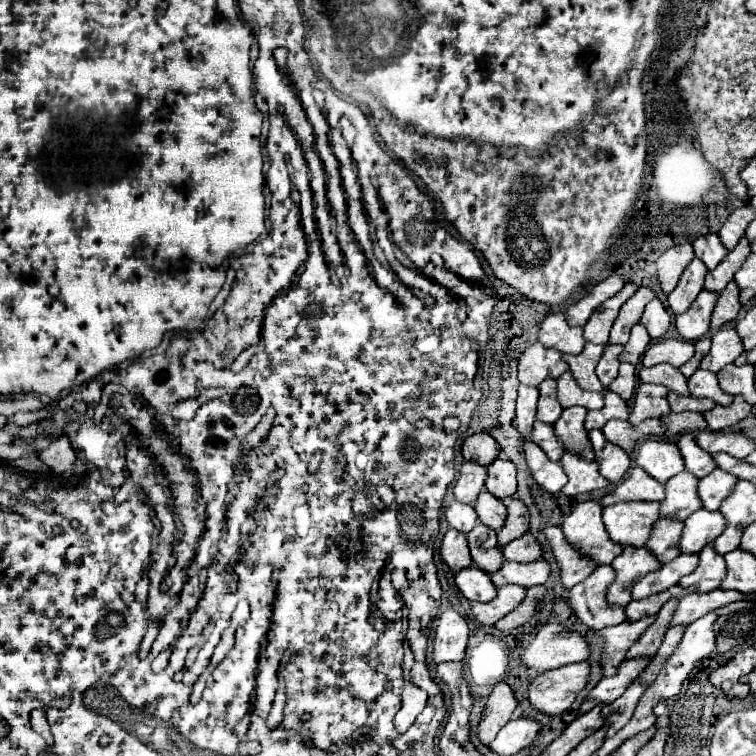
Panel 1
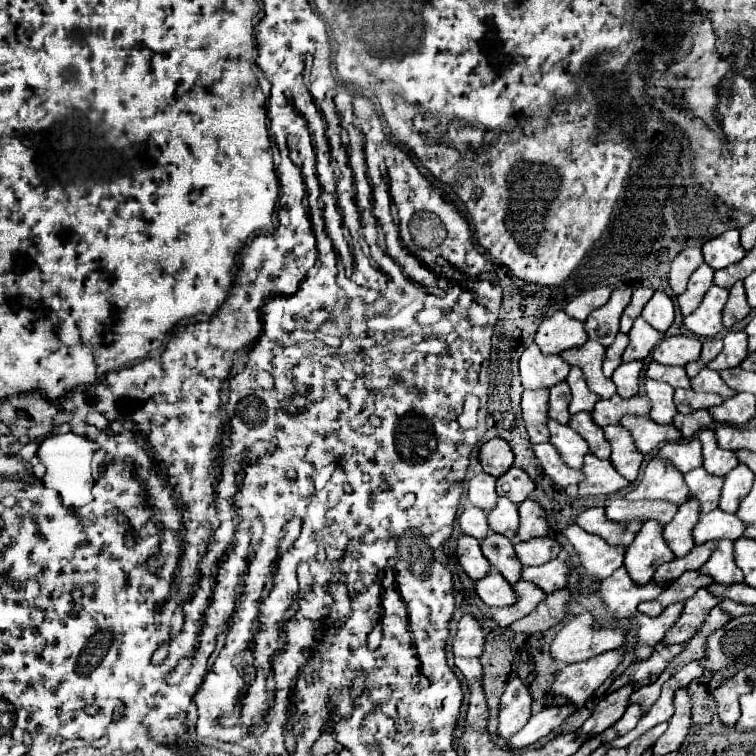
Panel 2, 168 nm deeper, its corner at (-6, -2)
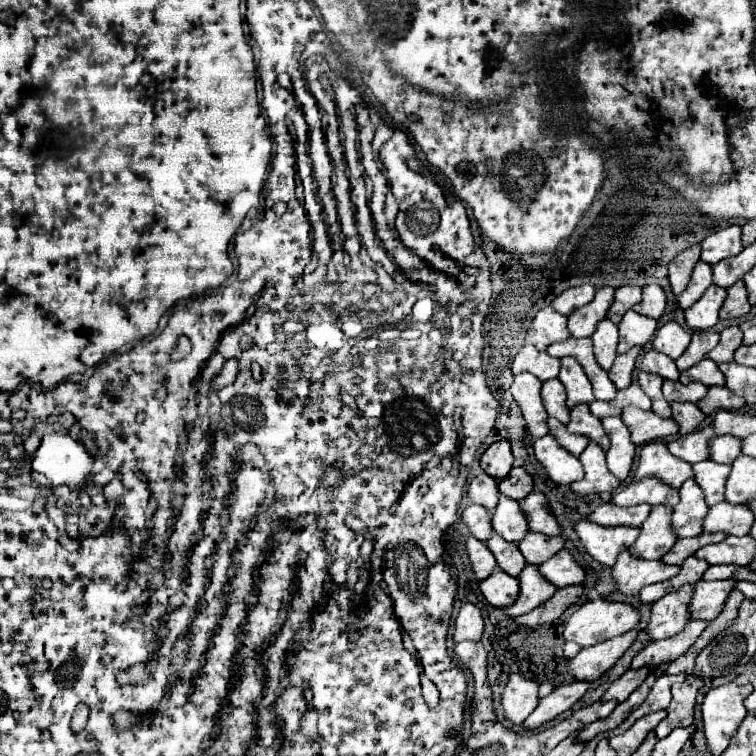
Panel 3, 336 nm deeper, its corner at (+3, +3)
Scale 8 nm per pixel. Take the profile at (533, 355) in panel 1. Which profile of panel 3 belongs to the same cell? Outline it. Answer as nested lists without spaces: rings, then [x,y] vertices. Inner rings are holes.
[[[524,344],[512,362],[512,374],[530,372],[540,382],[558,378],[558,370],[560,370],[560,360],[552,358],[546,352],[538,352],[532,344]]]

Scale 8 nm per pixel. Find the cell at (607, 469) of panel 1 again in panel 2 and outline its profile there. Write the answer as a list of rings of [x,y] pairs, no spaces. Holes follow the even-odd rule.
[[[607,425],[603,431],[605,431],[605,437],[607,437],[607,441],[611,443],[611,449],[613,449],[613,453],[611,453],[613,467],[627,481],[635,481],[637,475],[639,475],[643,453],[637,451],[633,437],[621,425]]]

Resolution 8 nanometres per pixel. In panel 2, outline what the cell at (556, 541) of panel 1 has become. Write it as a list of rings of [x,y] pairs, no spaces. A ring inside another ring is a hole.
[[[571,525],[563,531],[563,535],[571,541],[575,551],[583,561],[583,569],[587,575],[597,579],[607,579],[615,569],[623,565],[623,555],[619,547],[609,547],[605,539],[599,535],[589,535],[585,529]]]

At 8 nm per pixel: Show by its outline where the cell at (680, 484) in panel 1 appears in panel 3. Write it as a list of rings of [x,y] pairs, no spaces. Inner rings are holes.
[[[704,460],[704,462],[692,464],[692,468],[694,468],[694,480],[704,492],[706,504],[714,506],[714,504],[722,502],[724,500],[724,482],[728,478],[730,466],[716,464],[712,460]]]

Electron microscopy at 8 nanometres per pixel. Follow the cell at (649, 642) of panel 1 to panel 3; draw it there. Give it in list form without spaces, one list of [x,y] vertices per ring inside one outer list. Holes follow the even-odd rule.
[[[700,580],[694,586],[694,594],[688,606],[688,616],[690,620],[704,620],[710,622],[720,614],[720,606],[724,604],[724,598],[732,590],[734,582],[720,580],[720,582],[704,582]]]

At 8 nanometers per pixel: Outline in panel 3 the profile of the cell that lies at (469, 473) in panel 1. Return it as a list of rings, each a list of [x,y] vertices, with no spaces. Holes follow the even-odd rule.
[[[486,472],[478,474],[472,478],[470,486],[468,486],[468,498],[474,502],[474,504],[480,504],[488,510],[492,510],[500,498],[500,492],[498,492],[498,486],[496,486],[498,480],[494,480],[492,476],[488,476]]]

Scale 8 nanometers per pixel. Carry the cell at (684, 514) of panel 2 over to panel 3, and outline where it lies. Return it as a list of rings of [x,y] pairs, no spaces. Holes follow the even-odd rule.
[[[690,478],[680,488],[680,502],[672,510],[672,530],[678,538],[690,538],[700,534],[700,526],[708,506],[704,502],[704,494],[700,494],[700,486]]]

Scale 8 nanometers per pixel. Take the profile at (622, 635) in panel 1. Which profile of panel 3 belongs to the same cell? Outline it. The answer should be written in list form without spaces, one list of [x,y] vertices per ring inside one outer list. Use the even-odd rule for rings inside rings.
[[[682,586],[654,602],[648,624],[650,640],[674,636],[688,624],[688,598],[692,598],[692,586]]]

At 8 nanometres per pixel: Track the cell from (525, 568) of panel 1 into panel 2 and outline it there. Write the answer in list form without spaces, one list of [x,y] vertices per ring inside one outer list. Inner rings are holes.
[[[553,559],[545,565],[539,565],[539,567],[523,567],[521,579],[537,583],[545,593],[553,593],[553,591],[559,591],[567,585],[569,567],[565,561]]]

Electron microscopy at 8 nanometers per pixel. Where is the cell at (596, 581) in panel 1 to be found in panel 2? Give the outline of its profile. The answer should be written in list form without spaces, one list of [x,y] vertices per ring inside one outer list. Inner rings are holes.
[[[619,567],[611,577],[601,581],[601,597],[607,605],[607,613],[617,619],[625,619],[637,613],[637,605],[657,599],[665,585],[649,581],[649,585],[637,585],[631,581],[625,567]]]

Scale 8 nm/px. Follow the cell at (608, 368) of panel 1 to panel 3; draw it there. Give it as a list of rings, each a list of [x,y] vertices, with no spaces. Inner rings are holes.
[[[608,318],[602,320],[592,334],[594,342],[594,354],[600,364],[600,368],[608,370],[616,358],[616,346],[618,346],[618,326],[612,324]]]

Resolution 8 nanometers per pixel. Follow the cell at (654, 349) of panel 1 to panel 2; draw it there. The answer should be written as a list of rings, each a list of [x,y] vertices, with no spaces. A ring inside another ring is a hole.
[[[673,335],[663,339],[655,351],[653,361],[663,365],[687,365],[695,361],[701,353],[701,339],[697,337],[685,337],[685,335]]]

